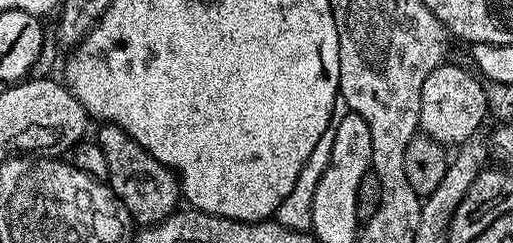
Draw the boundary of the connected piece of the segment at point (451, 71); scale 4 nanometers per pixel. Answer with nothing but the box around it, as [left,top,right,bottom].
[419,62,490,146]

